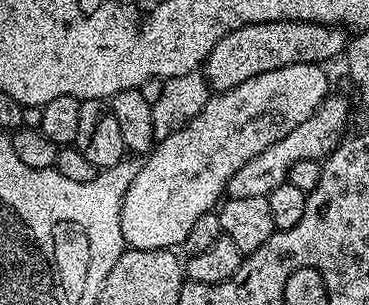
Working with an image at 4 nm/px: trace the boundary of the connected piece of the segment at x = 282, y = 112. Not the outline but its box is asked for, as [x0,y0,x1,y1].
[121,63,331,251]

